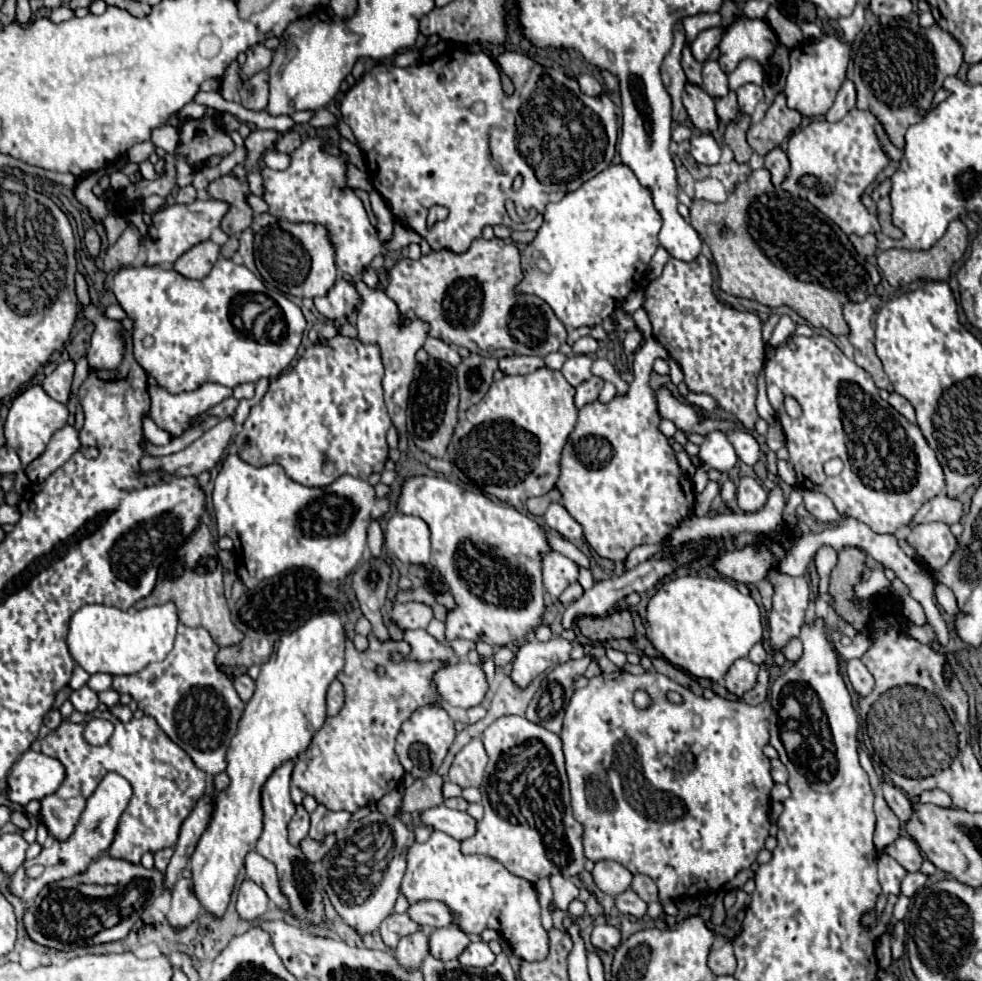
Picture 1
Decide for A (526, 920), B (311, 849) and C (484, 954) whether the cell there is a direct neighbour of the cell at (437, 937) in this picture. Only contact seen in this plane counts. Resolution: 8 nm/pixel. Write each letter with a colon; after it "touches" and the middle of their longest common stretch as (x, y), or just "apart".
A: touches (462, 929)
B: apart
C: touches (464, 949)

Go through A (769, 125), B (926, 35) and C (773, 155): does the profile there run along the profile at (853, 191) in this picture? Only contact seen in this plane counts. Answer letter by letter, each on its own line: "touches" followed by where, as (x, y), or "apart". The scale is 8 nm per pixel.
A: touches (792, 131)
B: touches (868, 111)
C: touches (787, 169)

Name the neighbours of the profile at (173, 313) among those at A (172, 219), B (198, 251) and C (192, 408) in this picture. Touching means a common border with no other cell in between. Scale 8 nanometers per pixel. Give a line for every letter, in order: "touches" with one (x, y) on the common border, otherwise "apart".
A: touches (156, 265)
B: touches (189, 277)
C: touches (194, 389)

